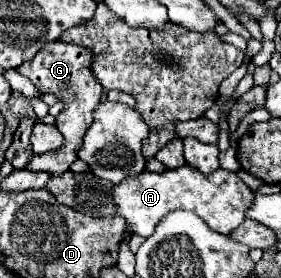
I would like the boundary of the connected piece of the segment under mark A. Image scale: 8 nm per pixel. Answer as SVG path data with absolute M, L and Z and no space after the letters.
M183 166L167 170L165 174L155 174L143 170L137 178L127 178L113 188L113 202L117 204L117 214L127 220L131 234L151 236L159 220L173 210L191 210L205 220L209 228L221 234L229 234L245 220L245 210L253 202L253 192L247 184L229 170L215 170L209 176L201 176L195 168Z

